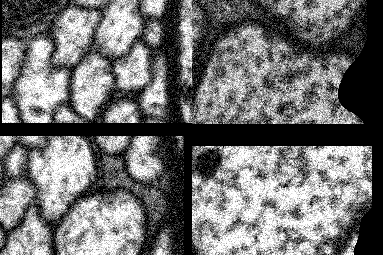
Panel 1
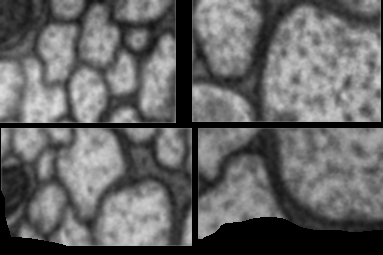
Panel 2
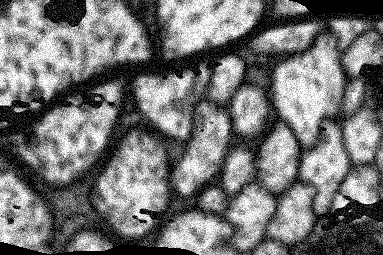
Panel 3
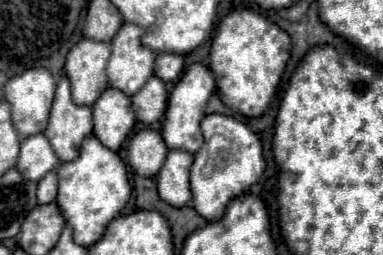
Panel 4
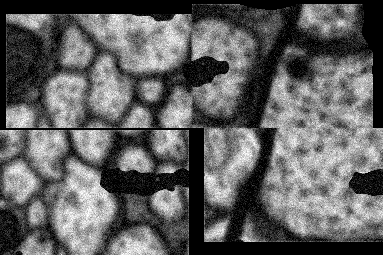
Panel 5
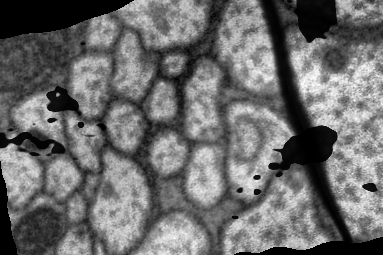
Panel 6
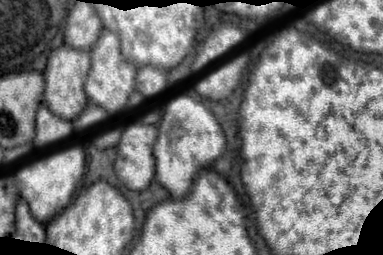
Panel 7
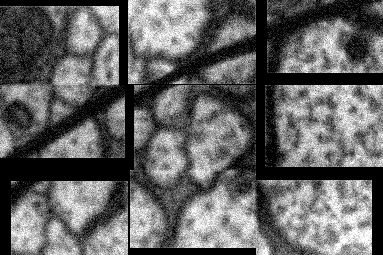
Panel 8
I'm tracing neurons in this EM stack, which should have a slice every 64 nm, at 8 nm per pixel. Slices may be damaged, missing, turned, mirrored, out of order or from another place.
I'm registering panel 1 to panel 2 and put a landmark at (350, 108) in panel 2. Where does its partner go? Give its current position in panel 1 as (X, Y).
(283, 157)

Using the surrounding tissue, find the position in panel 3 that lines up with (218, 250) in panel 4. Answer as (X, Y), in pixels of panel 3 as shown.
(211, 36)

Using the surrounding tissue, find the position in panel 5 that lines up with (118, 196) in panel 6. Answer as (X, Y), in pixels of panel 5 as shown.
(83, 205)

